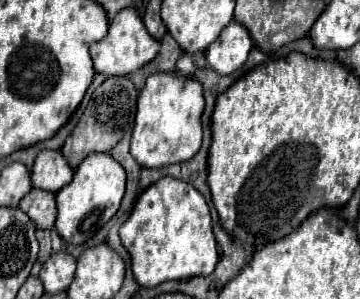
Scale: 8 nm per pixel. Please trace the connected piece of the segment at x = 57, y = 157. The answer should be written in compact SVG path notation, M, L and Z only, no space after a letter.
M40 151L34 167L32 167L32 183L38 189L56 193L64 185L68 185L74 177L74 171L68 167L66 159L60 151Z

